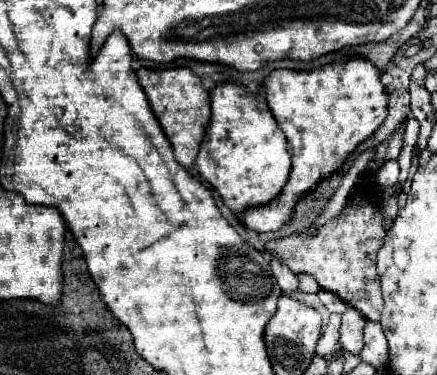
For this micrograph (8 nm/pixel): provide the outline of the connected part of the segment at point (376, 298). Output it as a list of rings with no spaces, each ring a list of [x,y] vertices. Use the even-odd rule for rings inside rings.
[[[363,184],[355,190],[355,196],[345,206],[345,210],[337,218],[327,222],[319,230],[319,234],[311,236],[309,232],[303,232],[283,240],[273,240],[267,244],[267,252],[271,256],[279,256],[295,274],[311,274],[323,290],[339,294],[369,322],[379,322],[383,298],[375,264],[387,230],[383,228],[383,210],[375,206],[371,198],[373,188]]]

